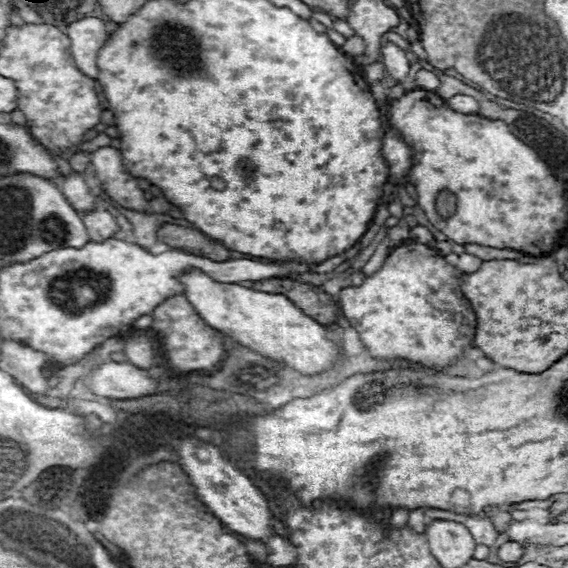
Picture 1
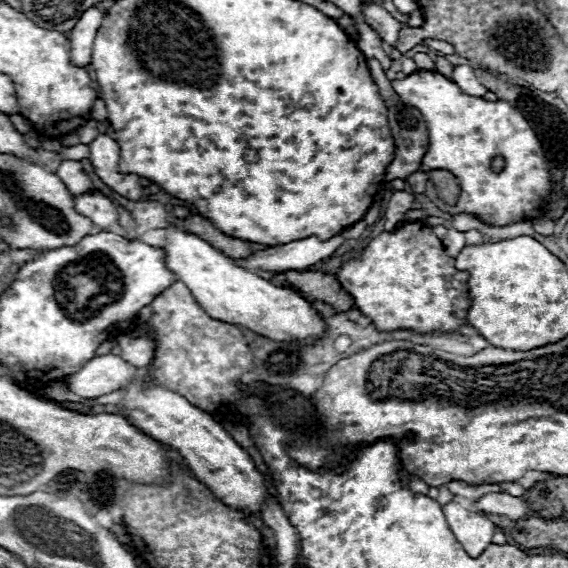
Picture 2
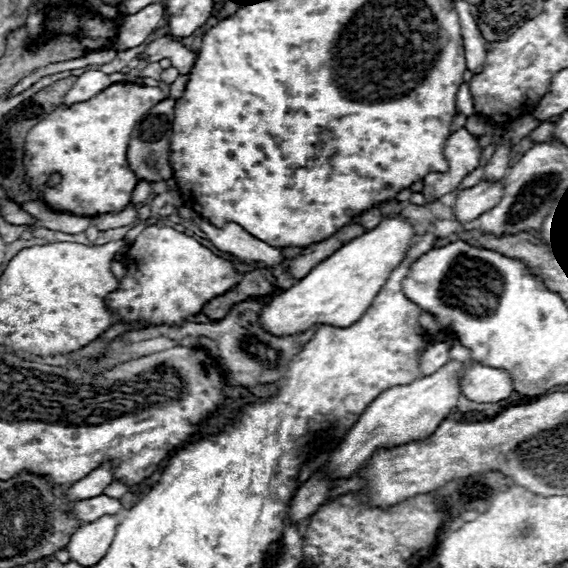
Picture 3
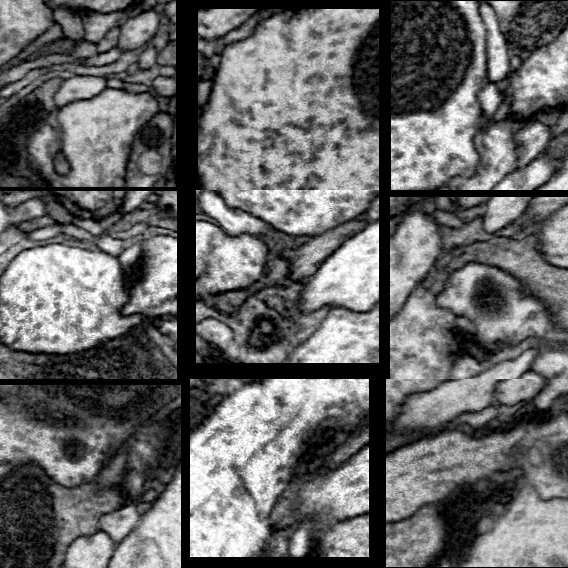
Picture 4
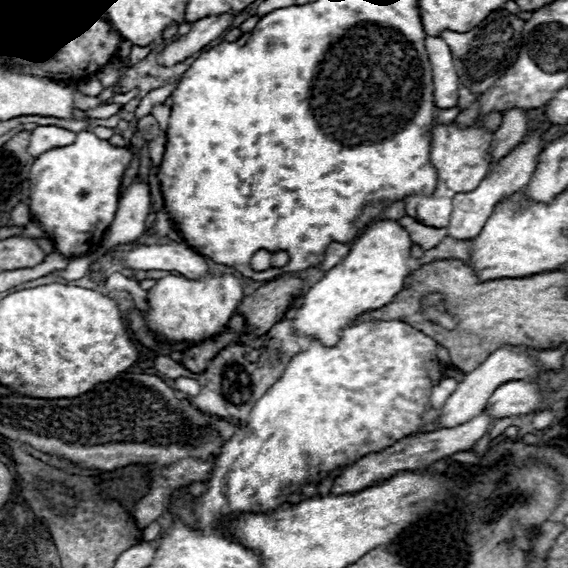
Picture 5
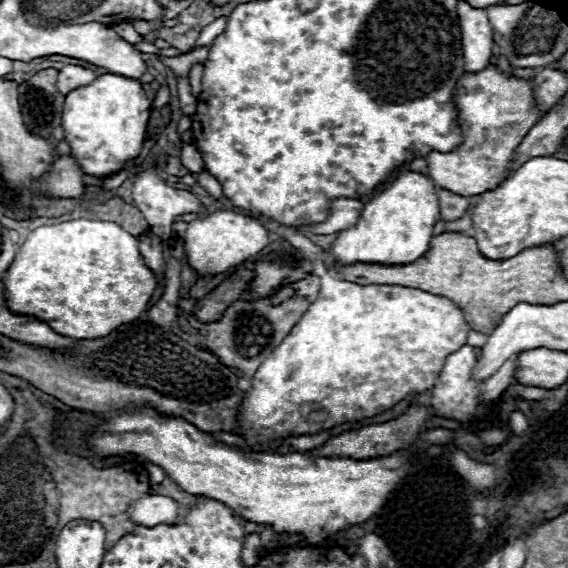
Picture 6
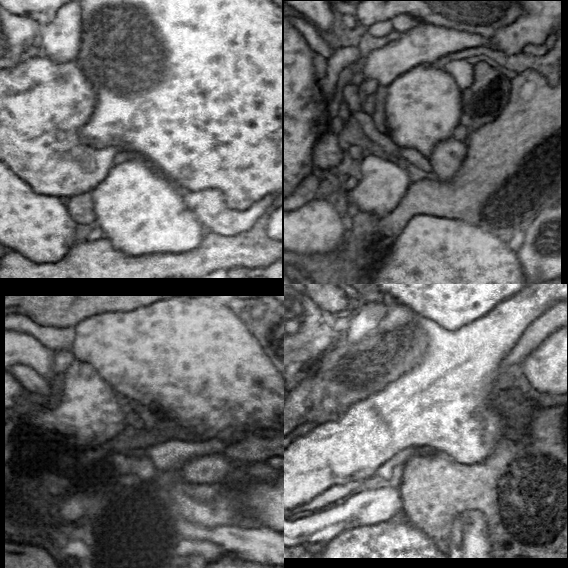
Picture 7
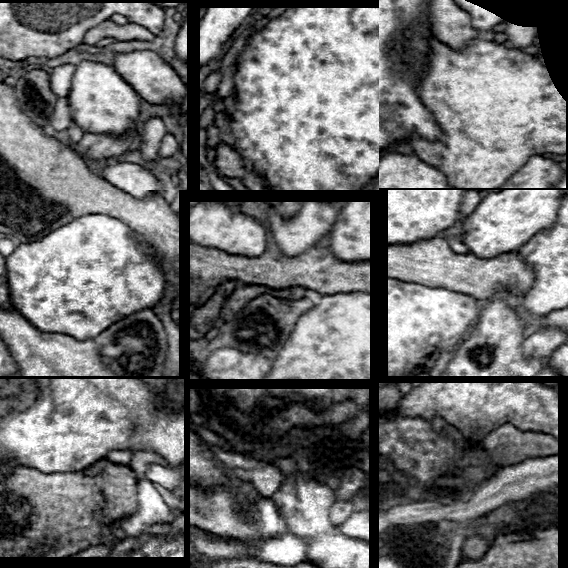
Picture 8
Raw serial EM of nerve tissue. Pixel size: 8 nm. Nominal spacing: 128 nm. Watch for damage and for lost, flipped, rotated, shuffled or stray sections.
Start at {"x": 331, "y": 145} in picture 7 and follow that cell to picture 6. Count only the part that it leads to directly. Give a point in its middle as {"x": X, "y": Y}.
{"x": 192, "y": 159}

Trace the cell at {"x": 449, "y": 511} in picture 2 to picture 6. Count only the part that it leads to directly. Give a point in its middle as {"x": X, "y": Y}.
{"x": 80, "y": 550}

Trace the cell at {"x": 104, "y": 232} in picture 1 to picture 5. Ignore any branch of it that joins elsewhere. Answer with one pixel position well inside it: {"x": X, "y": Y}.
{"x": 470, "y": 210}

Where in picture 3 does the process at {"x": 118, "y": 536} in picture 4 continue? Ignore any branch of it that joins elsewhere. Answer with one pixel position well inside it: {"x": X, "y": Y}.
{"x": 88, "y": 511}

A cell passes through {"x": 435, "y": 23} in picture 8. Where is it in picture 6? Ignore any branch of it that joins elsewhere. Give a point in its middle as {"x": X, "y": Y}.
{"x": 477, "y": 34}

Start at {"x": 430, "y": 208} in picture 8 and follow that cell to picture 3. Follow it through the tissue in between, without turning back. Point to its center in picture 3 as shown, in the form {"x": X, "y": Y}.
{"x": 344, "y": 285}

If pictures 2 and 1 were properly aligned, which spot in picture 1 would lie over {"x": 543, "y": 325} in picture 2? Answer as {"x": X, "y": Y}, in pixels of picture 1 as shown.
{"x": 535, "y": 344}

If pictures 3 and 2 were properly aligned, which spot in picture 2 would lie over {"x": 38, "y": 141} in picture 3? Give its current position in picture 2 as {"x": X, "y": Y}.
{"x": 520, "y": 131}

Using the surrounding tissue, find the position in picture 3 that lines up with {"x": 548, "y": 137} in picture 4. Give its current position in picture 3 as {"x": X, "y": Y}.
{"x": 523, "y": 129}

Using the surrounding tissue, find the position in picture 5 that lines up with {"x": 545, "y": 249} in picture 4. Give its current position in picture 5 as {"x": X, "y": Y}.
{"x": 507, "y": 262}

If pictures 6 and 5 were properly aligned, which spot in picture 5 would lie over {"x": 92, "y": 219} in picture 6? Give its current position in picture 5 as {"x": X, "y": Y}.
{"x": 70, "y": 279}

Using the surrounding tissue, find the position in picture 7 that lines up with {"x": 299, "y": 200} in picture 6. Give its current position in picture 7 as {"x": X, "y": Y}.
{"x": 238, "y": 195}

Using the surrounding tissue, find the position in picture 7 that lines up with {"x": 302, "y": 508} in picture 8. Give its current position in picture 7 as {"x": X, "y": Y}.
{"x": 242, "y": 513}

